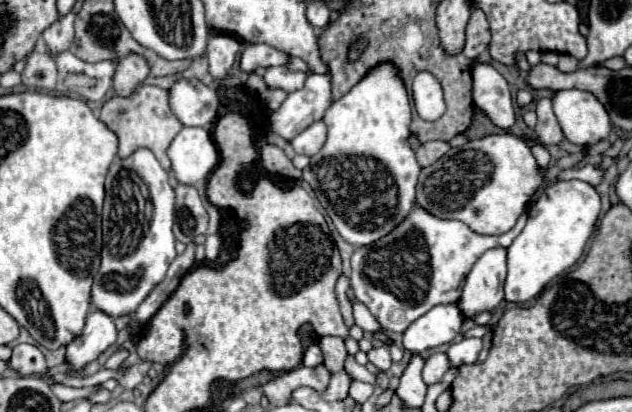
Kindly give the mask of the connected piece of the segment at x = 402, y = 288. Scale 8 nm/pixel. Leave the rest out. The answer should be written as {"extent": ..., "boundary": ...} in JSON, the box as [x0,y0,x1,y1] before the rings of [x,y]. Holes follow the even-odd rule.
{"extent":[351,205,527,333],"boundary":[[[415,205],[413,211],[385,237],[377,239],[373,245],[359,247],[351,255],[351,289],[355,293],[355,299],[361,301],[373,317],[381,323],[383,331],[391,333],[403,333],[415,319],[419,319],[423,313],[427,313],[435,305],[451,305],[457,303],[463,291],[463,283],[471,267],[477,263],[477,259],[493,247],[509,247],[513,239],[521,233],[525,227],[527,215],[521,215],[517,225],[503,233],[503,235],[481,235],[471,231],[465,223],[453,221],[453,219],[439,219],[431,215],[421,205]],[[421,239],[423,241],[423,259],[417,259],[421,251],[415,251],[415,247],[407,241]],[[405,241],[405,247],[409,251],[395,251],[393,243]]]}

